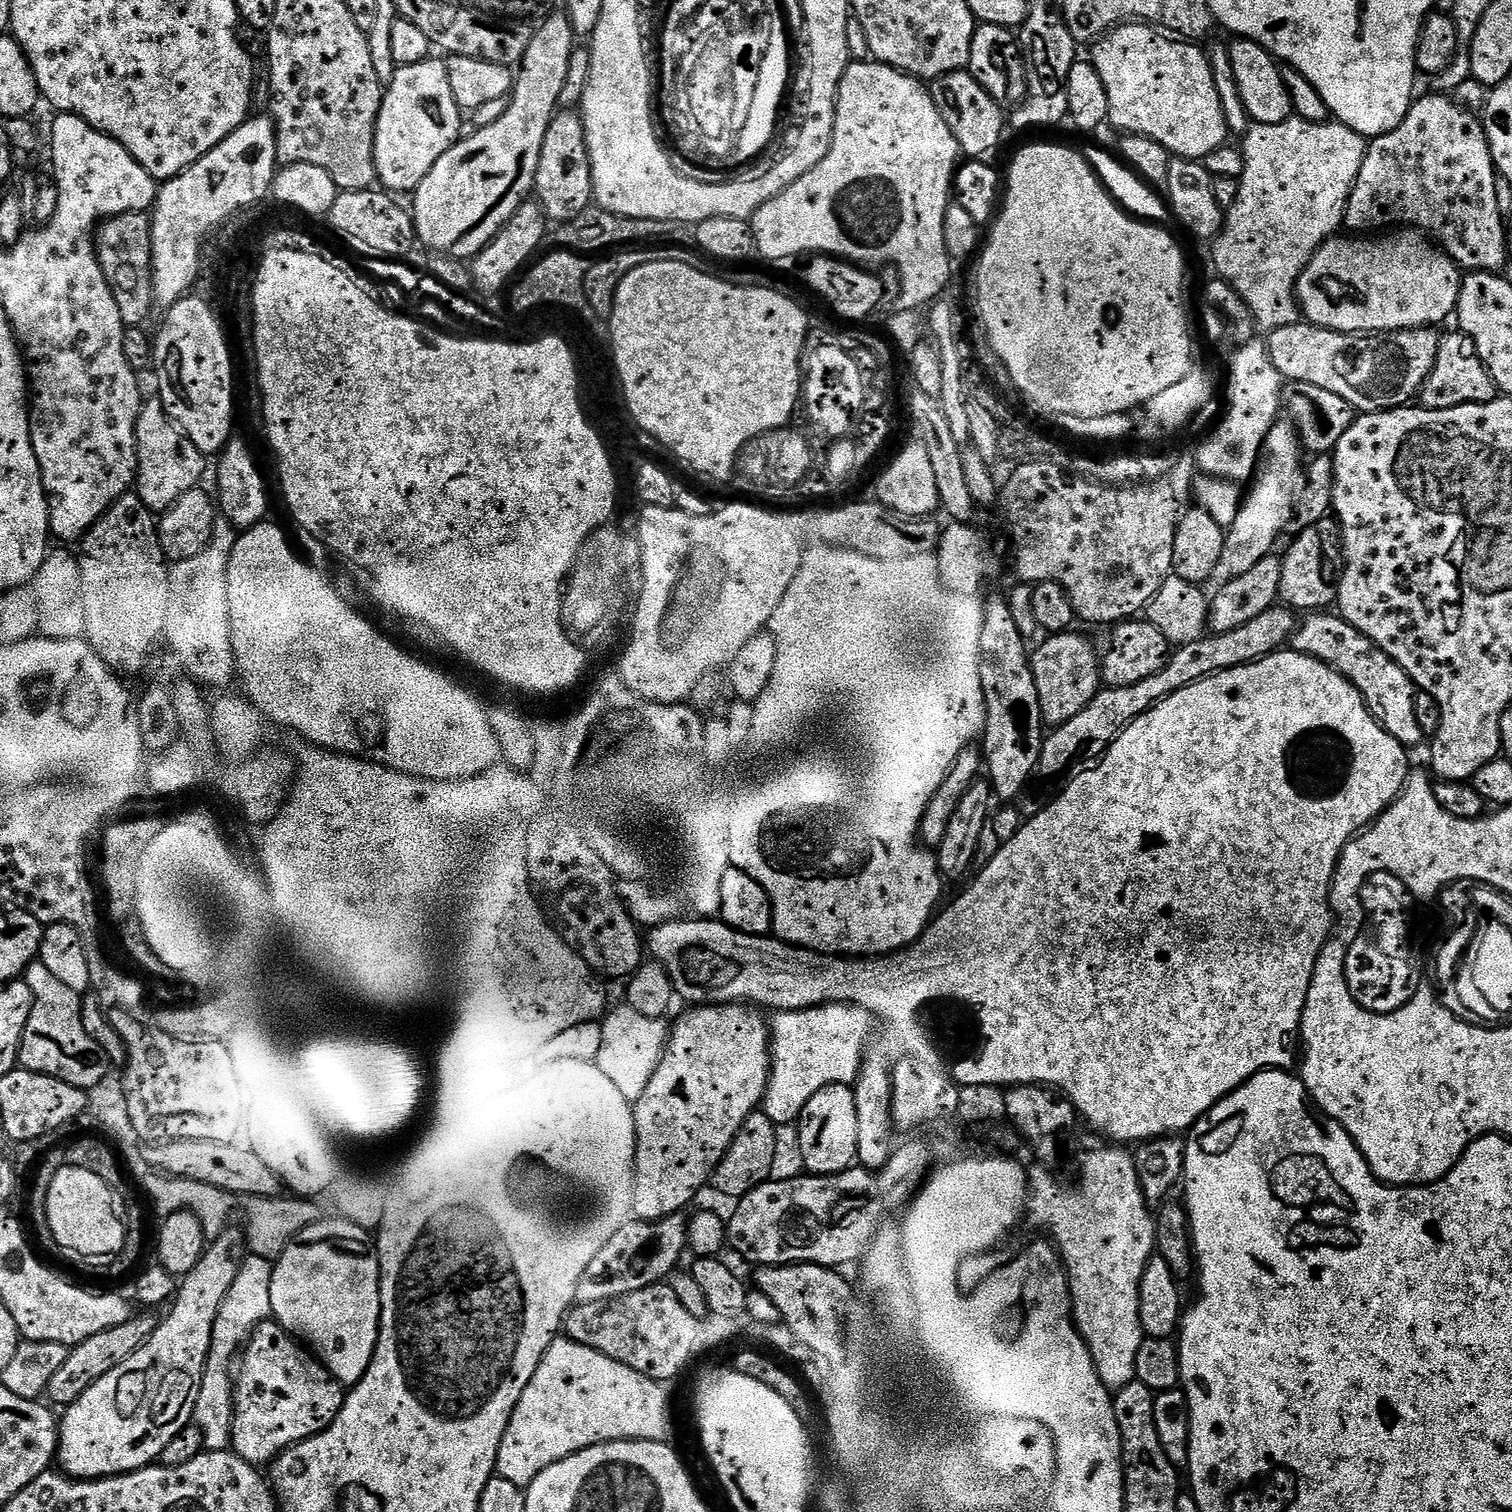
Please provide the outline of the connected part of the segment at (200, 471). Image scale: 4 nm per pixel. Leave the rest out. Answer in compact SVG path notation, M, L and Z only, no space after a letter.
M152 396L141 405L135 426L136 494L154 514L162 514L186 492L197 487L206 472L205 453L202 453L168 417L159 397Z

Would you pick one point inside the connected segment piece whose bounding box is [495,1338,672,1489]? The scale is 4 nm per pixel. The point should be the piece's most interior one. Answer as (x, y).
(578, 1397)

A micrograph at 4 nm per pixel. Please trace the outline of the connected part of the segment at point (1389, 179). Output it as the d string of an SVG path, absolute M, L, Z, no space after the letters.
M1427 94L1421 98L1413 99L1412 109L1406 114L1406 118L1394 130L1375 137L1368 144L1368 153L1364 156L1362 166L1358 170L1356 185L1352 187L1352 193L1348 199L1348 205L1344 211L1343 227L1353 228L1356 234L1364 234L1367 228L1391 229L1393 226L1403 226L1405 229L1417 229L1427 234L1441 249L1447 252L1449 258L1459 265L1461 269L1473 272L1494 272L1499 273L1500 267L1508 260L1508 236L1504 233L1504 220L1500 207L1498 206L1498 177L1496 167L1490 156L1490 142L1486 136L1483 119L1473 109L1457 102L1448 94Z

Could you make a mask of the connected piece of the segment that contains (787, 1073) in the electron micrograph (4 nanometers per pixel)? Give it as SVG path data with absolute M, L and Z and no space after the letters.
M846 1004L805 1008L803 1012L773 1016L776 1017L770 1020L772 1073L762 1111L778 1126L795 1125L806 1102L814 1098L818 1090L835 1084L855 1085L874 1017L864 1008Z

